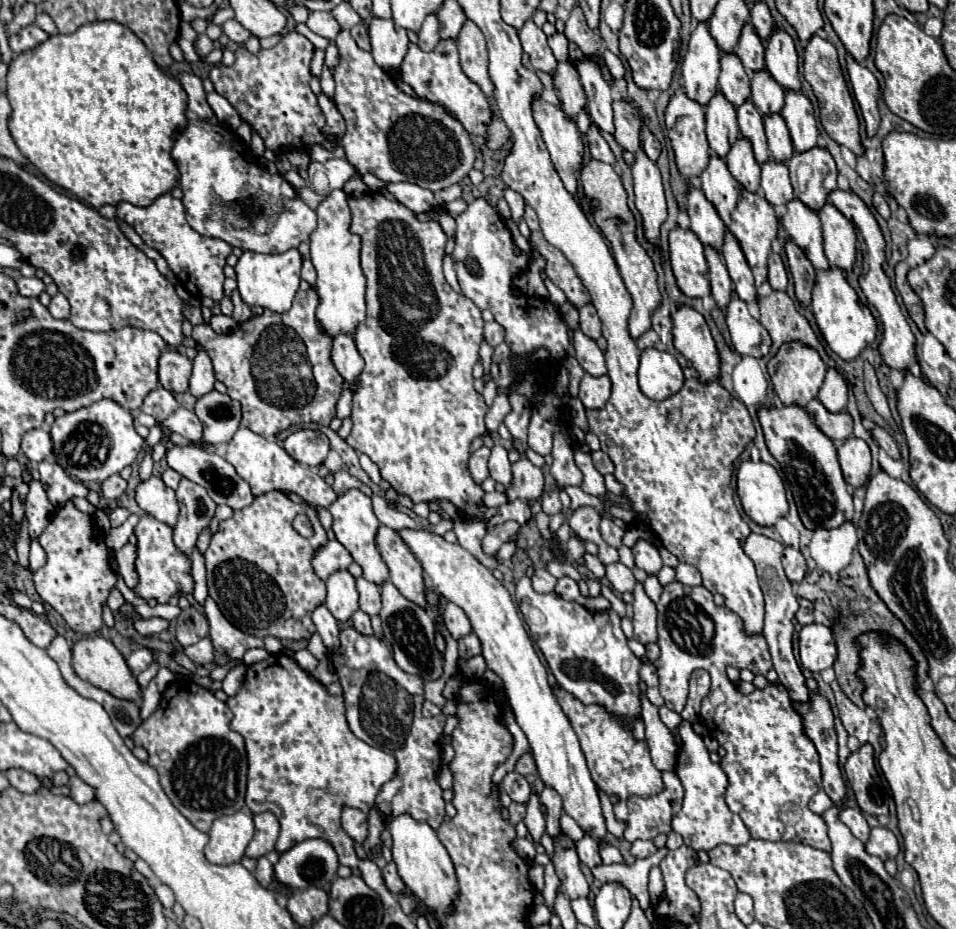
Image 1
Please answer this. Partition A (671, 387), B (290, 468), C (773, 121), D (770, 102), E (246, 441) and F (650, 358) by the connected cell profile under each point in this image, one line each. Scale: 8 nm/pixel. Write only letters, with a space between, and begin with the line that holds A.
A F
B E
C
D

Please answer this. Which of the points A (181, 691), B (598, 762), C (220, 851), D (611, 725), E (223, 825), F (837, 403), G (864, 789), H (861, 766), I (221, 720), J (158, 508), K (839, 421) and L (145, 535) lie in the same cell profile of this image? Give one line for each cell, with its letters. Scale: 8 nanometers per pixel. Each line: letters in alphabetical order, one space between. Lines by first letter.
A I
B D
C E
F
G H
J
K
L

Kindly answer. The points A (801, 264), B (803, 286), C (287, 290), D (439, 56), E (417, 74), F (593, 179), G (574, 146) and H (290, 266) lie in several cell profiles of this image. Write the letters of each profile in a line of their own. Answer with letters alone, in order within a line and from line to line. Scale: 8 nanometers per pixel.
A B
C H
D E
F
G

